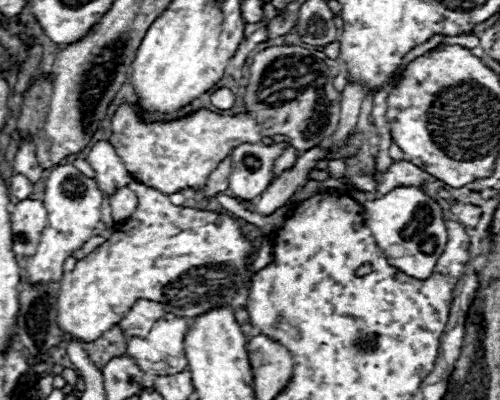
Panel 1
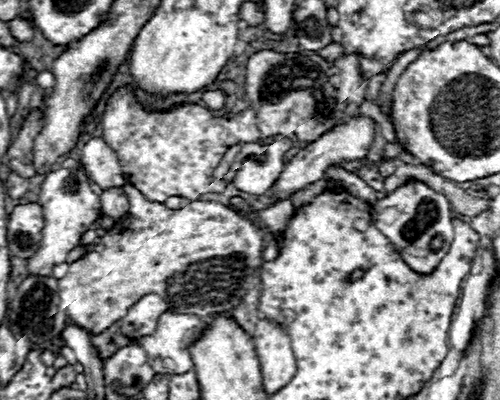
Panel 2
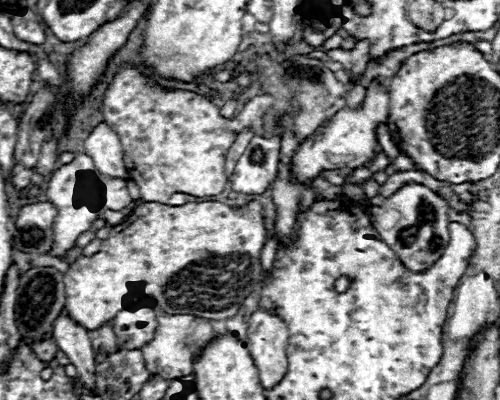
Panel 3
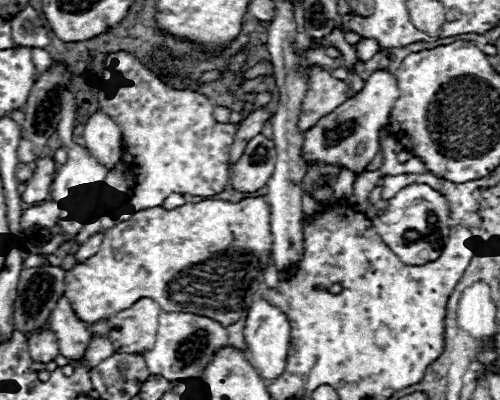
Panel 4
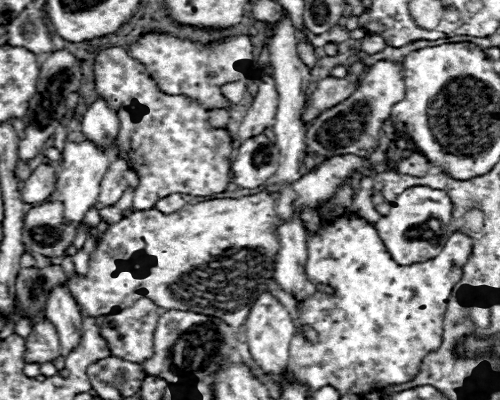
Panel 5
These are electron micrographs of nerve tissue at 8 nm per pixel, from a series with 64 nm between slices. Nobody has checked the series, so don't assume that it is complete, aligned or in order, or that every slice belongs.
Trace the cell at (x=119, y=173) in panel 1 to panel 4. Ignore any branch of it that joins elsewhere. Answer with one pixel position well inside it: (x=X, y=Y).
(x=104, y=140)

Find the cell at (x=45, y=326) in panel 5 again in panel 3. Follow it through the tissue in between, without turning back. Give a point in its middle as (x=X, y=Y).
(x=46, y=351)

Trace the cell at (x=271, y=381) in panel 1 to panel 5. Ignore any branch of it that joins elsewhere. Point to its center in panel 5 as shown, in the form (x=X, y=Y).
(x=269, y=329)

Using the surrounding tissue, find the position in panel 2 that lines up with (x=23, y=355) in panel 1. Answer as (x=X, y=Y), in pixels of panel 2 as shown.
(x=27, y=352)

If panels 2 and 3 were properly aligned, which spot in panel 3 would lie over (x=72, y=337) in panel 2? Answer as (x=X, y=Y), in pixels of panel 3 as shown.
(x=68, y=340)

